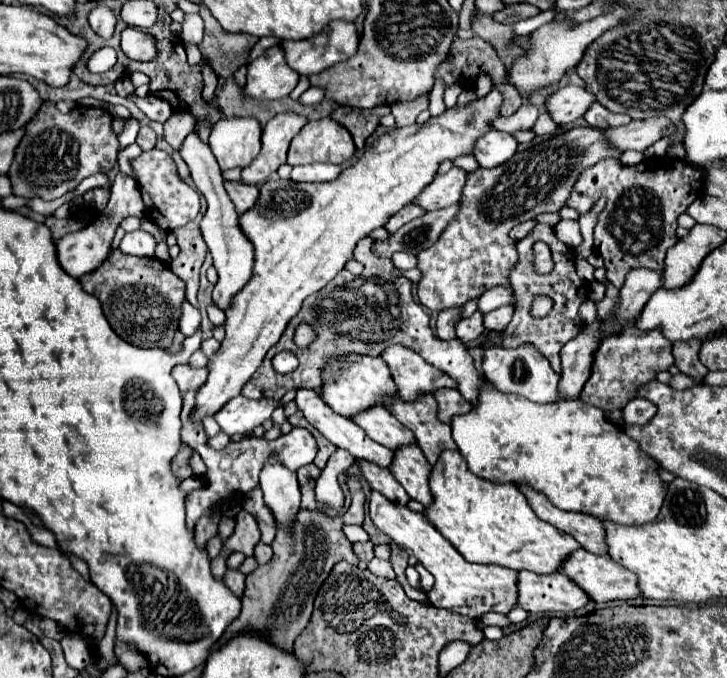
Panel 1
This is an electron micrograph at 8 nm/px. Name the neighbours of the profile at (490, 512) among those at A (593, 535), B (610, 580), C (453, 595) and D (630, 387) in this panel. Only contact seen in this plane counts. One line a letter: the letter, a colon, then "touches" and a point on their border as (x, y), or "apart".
A: touches (546, 520)
B: touches (567, 556)
C: touches (459, 552)
D: apart

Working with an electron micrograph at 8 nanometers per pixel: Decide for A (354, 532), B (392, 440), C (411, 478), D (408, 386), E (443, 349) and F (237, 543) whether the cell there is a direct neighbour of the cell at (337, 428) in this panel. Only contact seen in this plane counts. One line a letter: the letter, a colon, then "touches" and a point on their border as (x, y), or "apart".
A: apart
B: touches (368, 436)
C: touches (391, 460)
D: apart
E: touches (306, 388)
F: apart

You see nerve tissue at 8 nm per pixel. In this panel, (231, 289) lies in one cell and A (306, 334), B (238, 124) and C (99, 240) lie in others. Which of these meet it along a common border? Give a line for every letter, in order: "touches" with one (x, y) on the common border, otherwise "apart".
A: apart
B: touches (215, 158)
C: apart

